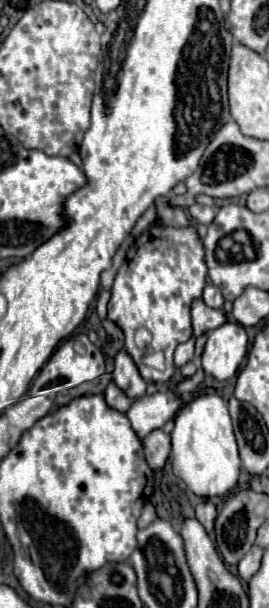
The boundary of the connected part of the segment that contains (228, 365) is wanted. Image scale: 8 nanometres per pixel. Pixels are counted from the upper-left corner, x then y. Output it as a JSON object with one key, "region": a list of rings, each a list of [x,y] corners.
{"region":[[[227,321],[217,329],[209,331],[201,355],[201,367],[207,375],[225,381],[237,375],[237,369],[245,355],[247,355],[247,333],[243,325]]]}

